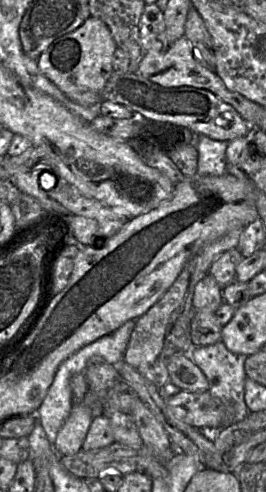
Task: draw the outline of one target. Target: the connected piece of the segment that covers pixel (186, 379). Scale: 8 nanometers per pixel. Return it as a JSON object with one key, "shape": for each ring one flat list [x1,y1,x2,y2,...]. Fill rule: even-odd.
{"shape":[[175,353,169,357,167,369,171,382,182,390,201,393,210,389,203,371,184,353]]}

